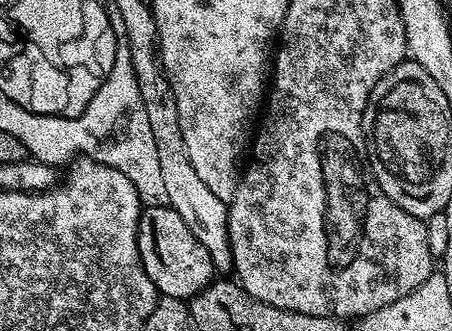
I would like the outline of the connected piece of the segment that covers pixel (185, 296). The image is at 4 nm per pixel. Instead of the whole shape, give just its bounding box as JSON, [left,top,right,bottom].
[137,207,217,301]

